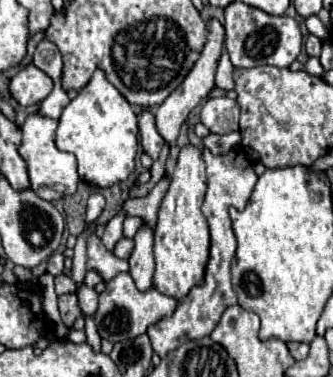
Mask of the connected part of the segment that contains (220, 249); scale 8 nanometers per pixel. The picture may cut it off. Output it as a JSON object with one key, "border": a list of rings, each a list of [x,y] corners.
{"border":[[[204,149],[204,161],[206,161],[206,175],[208,175],[208,189],[206,189],[206,199],[202,205],[202,213],[208,219],[210,225],[210,259],[204,271],[204,281],[196,287],[190,289],[190,293],[178,303],[176,311],[170,317],[160,319],[154,323],[154,329],[148,327],[148,337],[152,343],[154,353],[160,357],[166,357],[168,351],[178,349],[182,343],[192,341],[192,339],[202,339],[214,331],[214,327],[220,321],[220,315],[226,307],[236,303],[236,293],[230,283],[230,263],[234,259],[236,251],[236,239],[230,227],[230,215],[228,209],[236,207],[242,211],[254,191],[254,185],[258,181],[252,161],[246,157],[242,149],[232,149],[226,155],[212,155],[208,149]]]}

